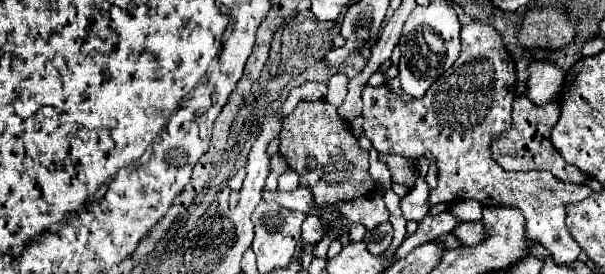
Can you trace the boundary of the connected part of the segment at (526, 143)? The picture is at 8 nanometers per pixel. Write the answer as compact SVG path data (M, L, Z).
M516 96L514 104L512 104L512 126L504 134L500 134L500 138L492 140L492 146L490 146L492 158L504 170L516 170L516 172L518 170L522 170L522 172L548 170L562 182L586 184L588 176L584 176L584 172L580 172L576 166L572 166L564 158L560 158L558 150L550 142L550 130L558 122L558 116L560 116L560 106L558 104L536 106L526 96Z

